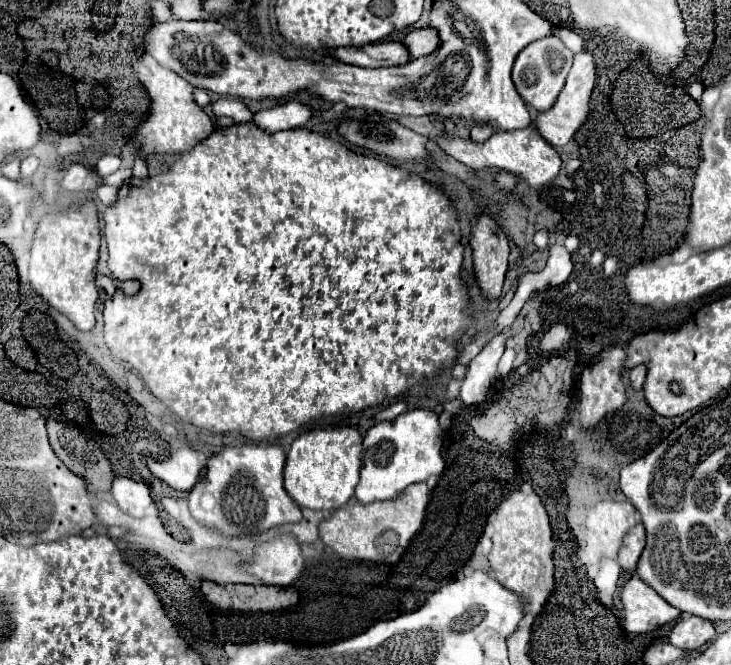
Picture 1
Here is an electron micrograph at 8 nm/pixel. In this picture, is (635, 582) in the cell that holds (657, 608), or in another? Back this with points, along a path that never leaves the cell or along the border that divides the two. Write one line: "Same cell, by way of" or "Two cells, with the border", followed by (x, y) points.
Same cell, by way of (648, 594)

